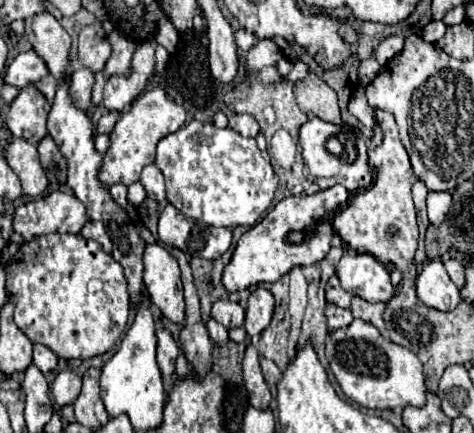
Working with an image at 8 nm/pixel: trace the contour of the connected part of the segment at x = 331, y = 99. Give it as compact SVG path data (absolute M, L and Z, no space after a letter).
M308 73L306 79L296 81L294 95L296 95L298 107L306 115L314 115L334 125L342 125L336 91L328 87L316 73Z

